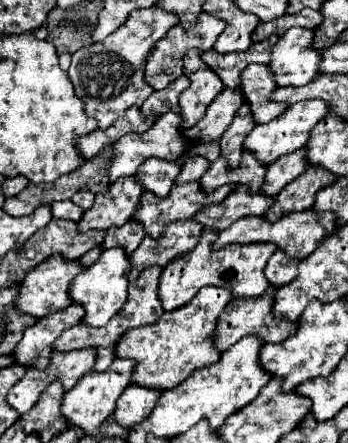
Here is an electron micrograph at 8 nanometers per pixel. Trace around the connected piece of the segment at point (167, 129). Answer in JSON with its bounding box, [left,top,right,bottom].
[108,111,192,181]

